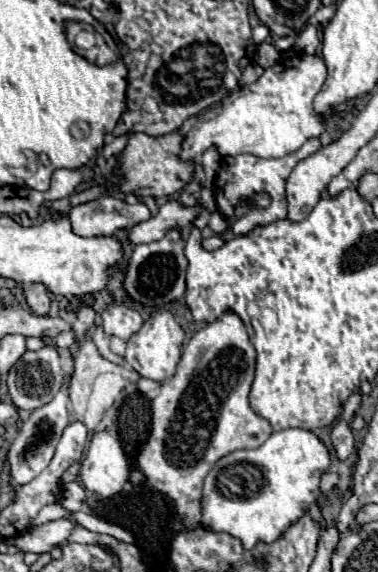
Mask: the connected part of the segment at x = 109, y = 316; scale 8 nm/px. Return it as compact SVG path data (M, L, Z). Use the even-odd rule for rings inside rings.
M111 304L101 316L103 316L105 334L117 336L121 340L129 340L143 326L143 318L137 310L119 304Z

